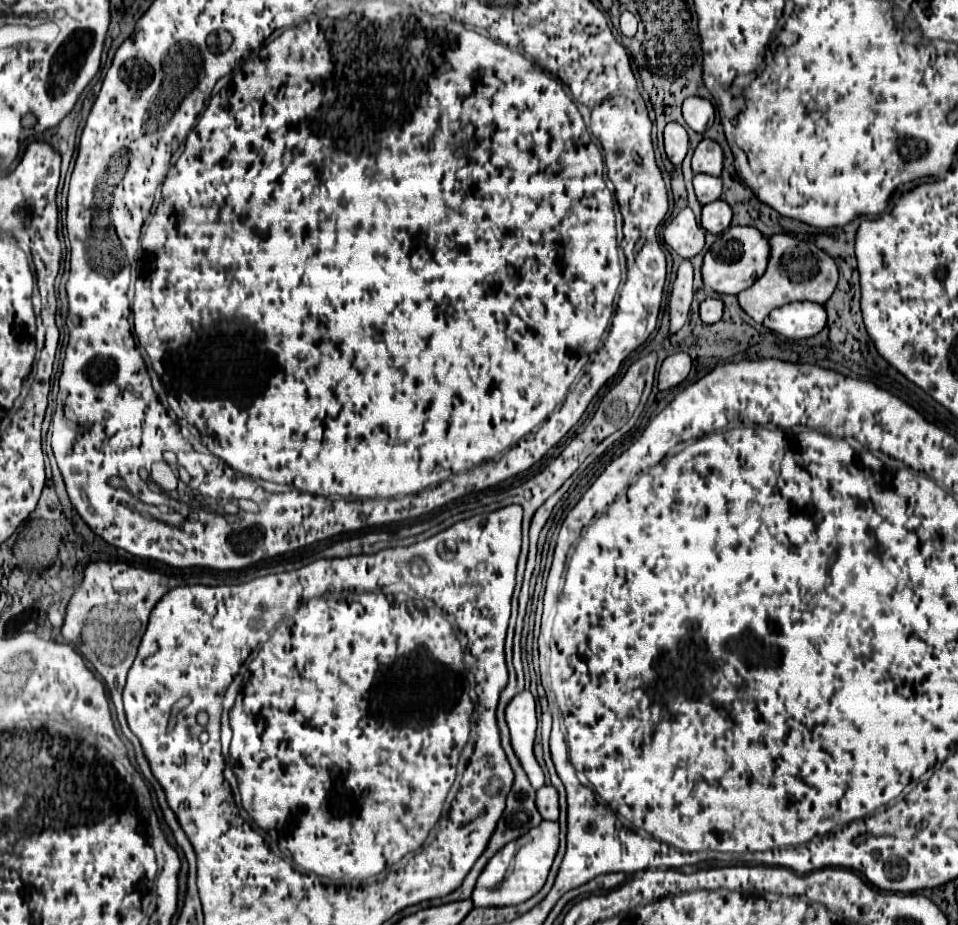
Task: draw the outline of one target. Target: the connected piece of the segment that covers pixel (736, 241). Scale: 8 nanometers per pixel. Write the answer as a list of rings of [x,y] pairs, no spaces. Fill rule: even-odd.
[[[731,226],[727,228],[713,246],[705,252],[703,260],[703,282],[721,294],[739,294],[747,290],[755,280],[759,280],[767,270],[767,260],[771,256],[771,244],[753,226]]]

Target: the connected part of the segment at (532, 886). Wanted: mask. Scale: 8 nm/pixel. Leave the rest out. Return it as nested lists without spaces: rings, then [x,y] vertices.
[[[543,820],[539,826],[531,828],[519,840],[509,842],[503,846],[487,864],[485,872],[479,876],[477,886],[473,890],[473,904],[475,906],[515,906],[531,896],[535,896],[551,870],[555,854],[559,850],[559,822]]]

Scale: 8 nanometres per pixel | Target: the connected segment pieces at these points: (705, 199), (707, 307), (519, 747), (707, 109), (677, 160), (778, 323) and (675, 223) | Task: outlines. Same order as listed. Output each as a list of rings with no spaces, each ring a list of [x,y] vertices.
[[[695,174],[695,178],[693,178],[693,186],[695,186],[697,200],[699,200],[701,204],[709,204],[709,202],[713,202],[713,200],[719,200],[723,182],[721,182],[719,176]]]
[[[707,298],[705,302],[701,302],[701,322],[703,324],[715,324],[721,320],[723,316],[723,300],[721,298]]]
[[[523,690],[519,696],[515,696],[507,710],[505,720],[511,732],[511,744],[513,750],[523,764],[523,770],[527,772],[533,788],[541,788],[545,784],[543,770],[533,754],[533,742],[535,742],[535,730],[537,730],[537,710],[535,700],[529,690]]]
[[[689,96],[683,102],[683,118],[695,132],[705,132],[715,120],[715,108],[709,100],[699,96]]]
[[[671,122],[665,126],[665,132],[663,132],[663,138],[665,138],[665,152],[667,152],[667,158],[675,164],[675,166],[681,166],[685,154],[687,154],[687,148],[689,148],[689,136],[685,132],[685,128],[677,122]]]
[[[791,302],[783,308],[775,308],[763,324],[791,340],[801,340],[811,338],[825,328],[827,312],[825,306],[817,302]]]
[[[683,208],[665,228],[665,242],[681,256],[693,258],[705,246],[705,232],[697,224],[691,208]]]

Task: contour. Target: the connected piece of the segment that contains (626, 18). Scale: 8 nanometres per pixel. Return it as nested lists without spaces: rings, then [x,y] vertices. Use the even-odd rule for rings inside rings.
[[[623,12],[621,14],[621,32],[625,34],[625,36],[635,36],[635,32],[637,32],[637,20],[635,20],[635,16],[631,14],[631,12]]]

